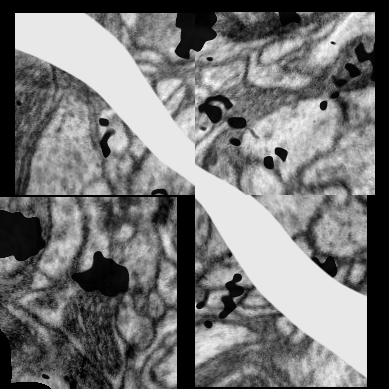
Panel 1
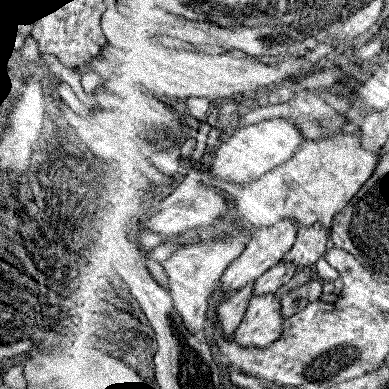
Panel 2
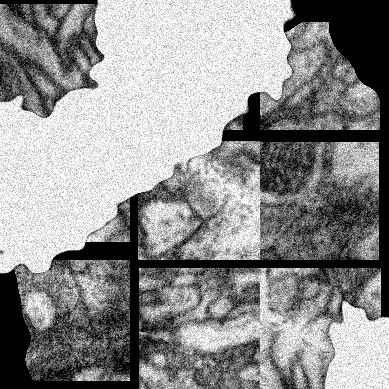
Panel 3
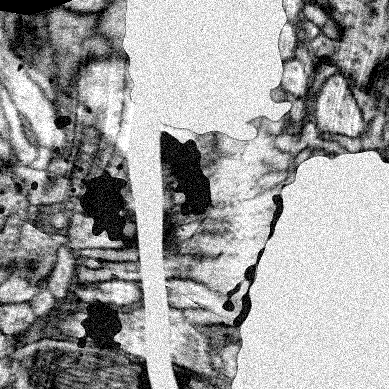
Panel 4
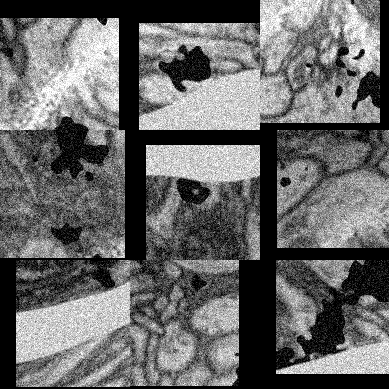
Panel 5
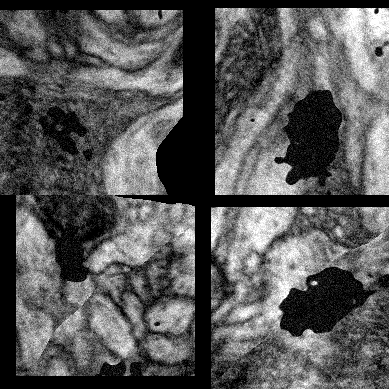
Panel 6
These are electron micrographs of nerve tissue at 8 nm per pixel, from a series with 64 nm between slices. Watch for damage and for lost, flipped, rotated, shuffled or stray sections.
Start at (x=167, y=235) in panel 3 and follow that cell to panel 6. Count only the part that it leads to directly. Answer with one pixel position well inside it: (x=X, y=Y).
(x=170, y=315)

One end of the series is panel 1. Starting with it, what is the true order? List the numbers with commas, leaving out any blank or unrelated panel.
1, 4, 3, 5, 2, 6

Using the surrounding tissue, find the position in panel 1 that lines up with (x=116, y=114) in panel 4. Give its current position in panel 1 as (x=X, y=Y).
(x=285, y=117)

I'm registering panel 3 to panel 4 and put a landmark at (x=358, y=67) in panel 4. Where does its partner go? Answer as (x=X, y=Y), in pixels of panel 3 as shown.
(x=210, y=238)

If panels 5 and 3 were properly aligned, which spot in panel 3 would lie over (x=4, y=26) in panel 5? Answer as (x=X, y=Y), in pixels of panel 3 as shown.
(x=32, y=27)

